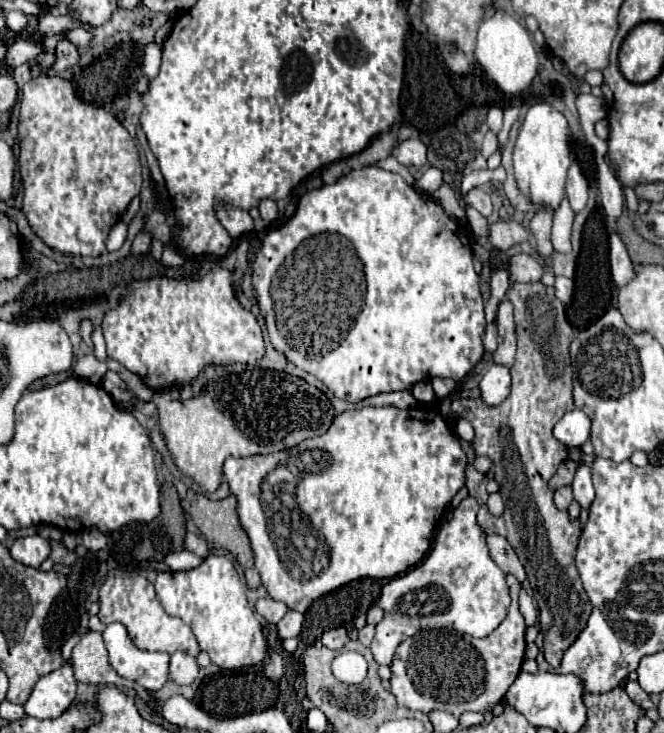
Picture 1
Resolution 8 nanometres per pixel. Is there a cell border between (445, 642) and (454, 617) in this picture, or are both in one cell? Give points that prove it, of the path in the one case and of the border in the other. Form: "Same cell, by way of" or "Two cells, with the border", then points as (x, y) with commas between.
Two cells, with the border (406, 639), (413, 637), (416, 633), (423, 630), (432, 629), (459, 632), (459, 634), (471, 635), (475, 638), (488, 637), (491, 633)

